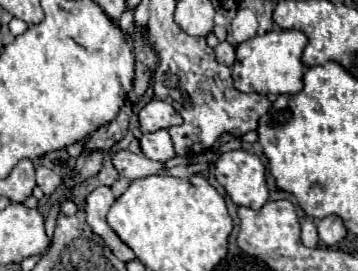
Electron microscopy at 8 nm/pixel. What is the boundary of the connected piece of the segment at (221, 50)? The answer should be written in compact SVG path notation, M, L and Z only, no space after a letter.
M228 41L218 43L218 47L214 49L214 53L216 53L216 61L222 63L222 65L226 65L226 67L232 67L234 61L236 61L236 57L234 57L234 47L232 47Z

